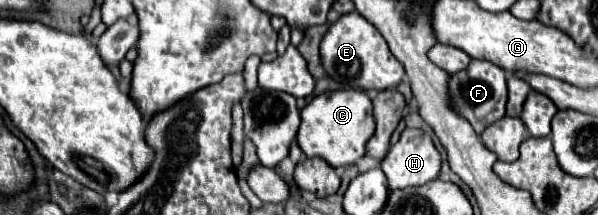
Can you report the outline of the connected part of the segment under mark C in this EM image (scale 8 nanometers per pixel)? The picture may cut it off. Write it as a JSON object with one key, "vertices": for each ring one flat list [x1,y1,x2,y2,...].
{"vertices":[[338,90,314,96,302,112,302,124,298,130,298,146,308,158,322,158,330,166,350,166,366,152,366,142,374,134,372,100,362,90]]}

